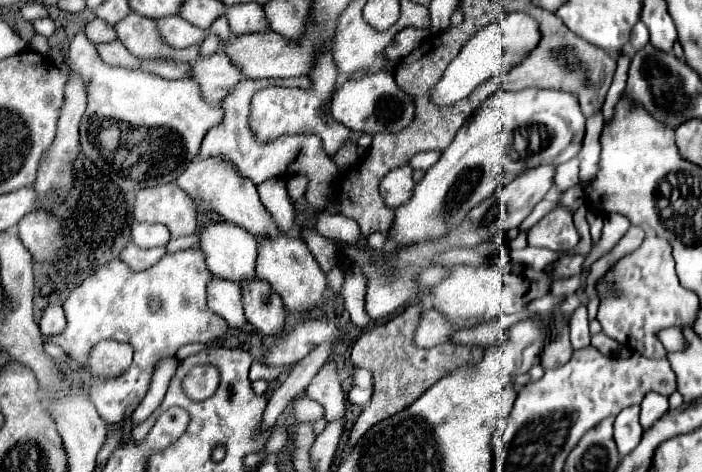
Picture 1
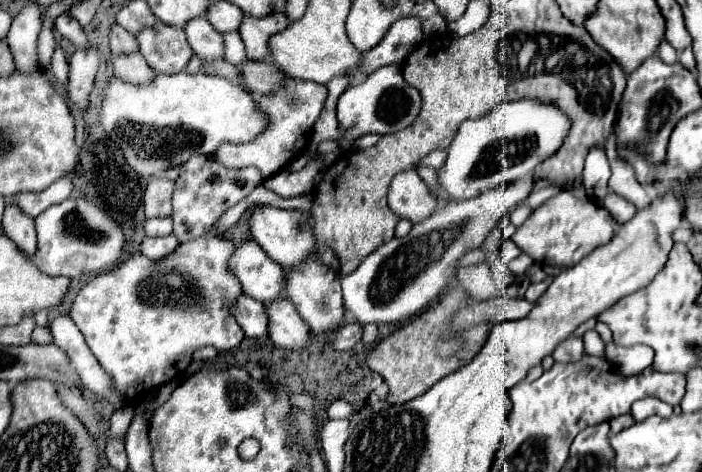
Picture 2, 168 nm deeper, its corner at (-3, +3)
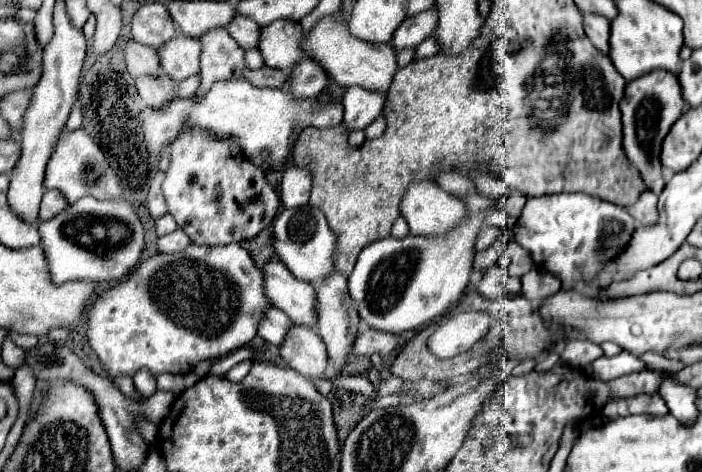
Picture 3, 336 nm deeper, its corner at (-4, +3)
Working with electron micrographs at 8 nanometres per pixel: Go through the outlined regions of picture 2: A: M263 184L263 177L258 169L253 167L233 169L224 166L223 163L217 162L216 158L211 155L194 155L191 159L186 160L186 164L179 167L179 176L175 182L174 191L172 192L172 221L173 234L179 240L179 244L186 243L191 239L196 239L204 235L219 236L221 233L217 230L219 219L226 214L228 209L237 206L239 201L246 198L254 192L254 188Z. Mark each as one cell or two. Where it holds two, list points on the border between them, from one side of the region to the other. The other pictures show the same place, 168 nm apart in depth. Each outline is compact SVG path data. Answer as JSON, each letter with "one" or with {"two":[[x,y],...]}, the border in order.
{"A":"one"}

